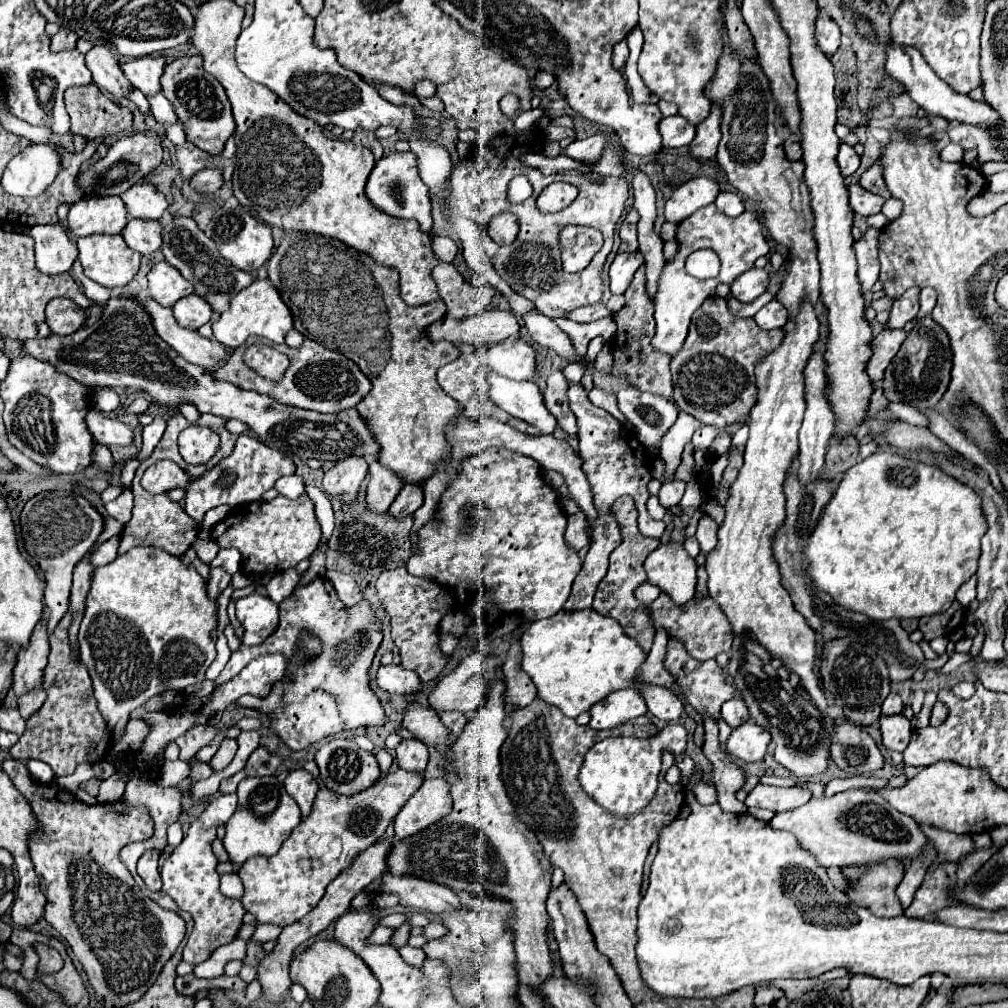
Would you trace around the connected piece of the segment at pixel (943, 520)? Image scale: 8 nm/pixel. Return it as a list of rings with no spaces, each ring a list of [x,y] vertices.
[[[878,451],[870,457],[866,457],[864,461],[856,463],[854,467],[850,467],[844,473],[836,493],[832,495],[832,499],[822,509],[822,515],[820,515],[820,519],[818,519],[818,523],[816,523],[814,531],[810,533],[808,543],[804,547],[804,557],[808,561],[808,567],[804,569],[804,573],[816,589],[828,593],[840,607],[844,607],[846,611],[864,613],[866,617],[870,617],[874,621],[936,615],[936,613],[946,611],[954,603],[956,591],[960,589],[960,585],[966,583],[976,573],[978,557],[980,557],[980,539],[982,539],[984,531],[986,531],[986,521],[984,521],[984,515],[980,511],[980,503],[978,503],[978,497],[974,495],[974,491],[970,491],[966,485],[958,483],[954,477],[946,475],[940,467],[916,463],[916,461],[910,461],[910,459],[894,455],[894,453],[880,453]]]

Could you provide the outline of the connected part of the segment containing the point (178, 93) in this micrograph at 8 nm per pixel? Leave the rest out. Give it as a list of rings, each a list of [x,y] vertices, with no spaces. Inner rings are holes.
[[[186,55],[168,63],[162,75],[162,93],[172,103],[174,113],[178,115],[184,127],[184,135],[190,143],[206,153],[220,153],[224,149],[224,143],[236,129],[232,107],[224,87],[210,73],[204,71],[200,55]]]

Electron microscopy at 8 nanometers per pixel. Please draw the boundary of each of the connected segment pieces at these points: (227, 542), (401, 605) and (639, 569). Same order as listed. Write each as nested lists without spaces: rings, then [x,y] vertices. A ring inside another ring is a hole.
[[[278,495],[274,501],[260,501],[246,505],[244,509],[232,511],[222,523],[214,525],[210,539],[218,543],[220,549],[236,547],[242,555],[242,573],[256,581],[264,575],[274,575],[296,567],[300,561],[310,557],[320,541],[320,523],[314,515],[314,503],[308,495],[302,501],[290,501]]]
[[[404,567],[384,571],[376,581],[376,593],[382,603],[382,609],[390,615],[392,639],[400,649],[400,659],[402,659],[400,665],[404,669],[418,673],[422,683],[436,679],[448,661],[448,657],[444,657],[442,651],[438,649],[436,629],[440,619],[452,609],[454,597],[436,583],[410,575]]]
[[[622,495],[620,499],[616,499],[610,507],[610,513],[612,517],[616,519],[620,531],[622,531],[622,543],[610,553],[610,567],[608,567],[608,573],[606,577],[600,581],[598,585],[598,591],[596,591],[596,599],[594,599],[594,605],[592,609],[598,611],[600,615],[606,615],[606,617],[612,617],[616,619],[622,629],[626,631],[626,635],[630,639],[634,639],[644,653],[650,653],[650,647],[652,647],[652,639],[654,639],[654,621],[650,617],[650,609],[648,605],[640,603],[634,595],[636,587],[640,587],[644,581],[646,581],[646,571],[644,571],[644,559],[646,555],[656,549],[660,543],[656,539],[648,539],[648,537],[642,537],[638,527],[636,527],[636,519],[638,519],[638,513],[636,513],[636,505],[632,501],[632,497],[628,495]]]

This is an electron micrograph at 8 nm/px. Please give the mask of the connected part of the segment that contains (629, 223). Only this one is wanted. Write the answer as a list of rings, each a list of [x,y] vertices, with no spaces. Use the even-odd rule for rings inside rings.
[[[634,207],[628,209],[622,225],[620,225],[620,253],[634,253],[638,251],[638,221],[640,215]]]

